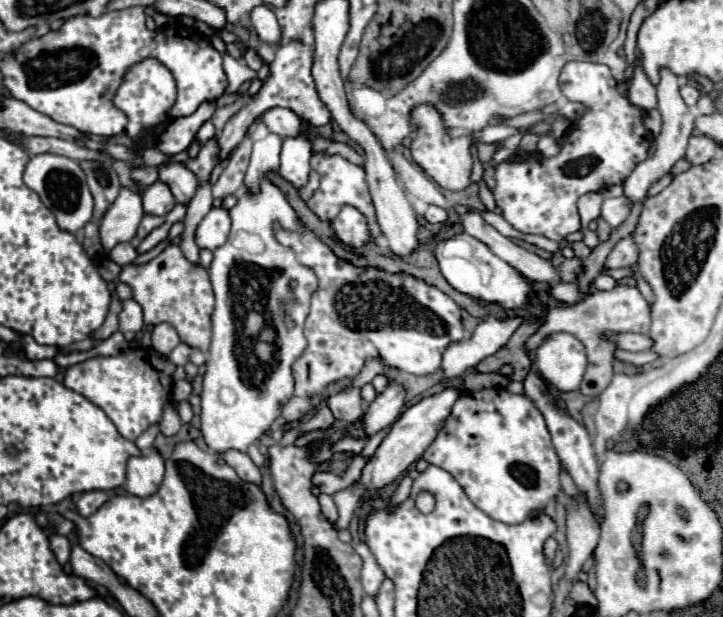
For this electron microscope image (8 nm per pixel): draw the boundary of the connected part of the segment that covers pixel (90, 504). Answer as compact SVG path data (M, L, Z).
M88 491L88 493L82 493L78 503L76 503L76 509L82 517L88 517L92 511L96 511L100 505L104 505L108 501L108 493L104 491Z

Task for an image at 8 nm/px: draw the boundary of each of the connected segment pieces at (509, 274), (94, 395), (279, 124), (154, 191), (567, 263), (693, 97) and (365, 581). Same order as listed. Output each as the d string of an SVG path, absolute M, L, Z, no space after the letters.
M460 233L460 235L456 235L456 237L448 239L448 241L440 241L436 245L436 259L438 259L440 271L446 277L446 281L454 289L458 289L460 293L466 293L470 297L496 303L496 305L500 305L504 309L514 309L514 311L528 309L530 297L532 297L530 283L522 277L522 273L518 273L506 261L496 257L478 239L474 239L474 237L466 235L466 233Z
M138 347L138 349L124 349L122 353L118 353L114 357L94 357L84 363L78 363L74 367L68 367L66 377L64 377L64 385L68 389L84 395L94 405L98 405L108 415L108 419L116 425L116 429L120 431L122 437L126 437L128 441L136 441L136 437L148 425L160 421L162 407L168 401L170 389L172 389L172 371L174 371L174 365L166 357L162 357L150 349Z
M282 107L264 111L260 121L268 127L268 131L280 137L292 137L304 131L304 121L298 115L294 115L290 109L282 109Z
M156 181L142 195L142 203L144 203L146 213L150 213L150 215L166 215L176 205L176 199L174 199L170 187L166 187L166 183Z
M572 257L572 259L564 259L564 263L558 267L558 271L562 271L562 279L578 279L578 275L584 271L582 259L580 257Z
M682 85L680 87L680 95L682 99L686 101L686 105L696 105L698 97L700 97L700 91L696 87L690 87L690 85Z
M360 543L360 545L354 545L354 549L356 549L356 553L362 557L362 561L364 561L364 565L362 565L362 575L360 575L362 585L364 585L364 591L366 591L366 595L376 597L376 593L378 593L382 581L386 579L386 575L384 575L384 571L378 567L378 563L376 563L372 551L368 549L368 545Z

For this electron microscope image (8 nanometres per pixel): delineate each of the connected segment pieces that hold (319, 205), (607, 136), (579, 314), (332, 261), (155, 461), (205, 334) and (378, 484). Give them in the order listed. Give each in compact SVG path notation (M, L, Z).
M314 153L312 155L312 169L320 175L320 185L312 193L312 197L306 201L306 205L318 215L318 219L332 221L334 215L338 215L338 211L344 205L352 205L352 207L356 207L368 219L370 241L376 241L382 235L382 231L378 227L378 221L376 221L376 215L374 215L374 203L370 199L368 185L364 181L364 169L354 165L354 163L350 163L350 161L346 161L340 155L326 155L326 153Z
M570 61L562 69L560 87L570 101L586 105L586 113L578 117L578 127L568 129L570 141L562 143L560 153L550 159L540 155L526 155L522 161L510 159L496 165L496 187L492 189L496 205L502 209L504 219L516 231L544 235L554 241L562 241L568 233L580 231L580 215L576 209L580 195L590 191L604 191L610 185L622 185L630 171L634 171L634 167L648 157L652 145L652 133L644 127L644 109L630 103L628 83L624 79L616 79L606 65Z
M616 285L612 291L594 291L582 303L578 303L578 307L552 309L546 315L544 323L538 327L538 331L528 337L524 347L526 347L526 351L534 351L552 333L570 333L570 335L578 337L582 341L582 345L586 347L586 355L588 355L588 367L584 373L584 383L580 385L580 393L598 397L608 387L608 383L612 381L612 375L614 375L616 345L612 341L604 339L604 335L606 333L618 335L618 333L628 333L628 331L630 333L648 333L650 331L648 329L648 313L650 313L648 301L642 297L638 287Z
M276 223L276 225L274 225L274 235L276 235L278 243L290 247L290 249L298 255L298 261L300 261L302 265L310 267L310 269L316 273L316 277L318 277L318 289L316 289L314 295L312 295L310 313L308 313L306 325L304 325L304 335L306 335L306 339L308 339L308 347L306 347L304 355L302 355L302 357L294 363L294 367L292 367L294 379L296 379L296 391L294 391L294 393L296 393L298 397L320 395L320 393L324 393L324 389L326 389L328 385L332 385L332 383L336 383L336 381L340 381L340 379L356 379L358 373L360 373L360 369L364 367L364 363L366 363L368 359L376 359L376 351L378 351L380 361L382 361L384 365L392 367L392 369L408 371L408 373L414 373L414 375L428 375L428 373L434 373L436 369L440 369L440 361L442 361L444 349L446 349L452 341L464 339L464 329L462 329L462 321L460 321L460 307L458 307L446 293L442 293L438 287L432 287L432 285L428 285L426 281L416 279L416 277L412 277L412 275L408 275L408 273L386 273L386 271L376 269L376 267L356 267L356 265L352 265L352 263L340 259L340 257L338 257L326 243L322 243L320 237L316 237L316 233L310 231L304 223L302 223L302 229L300 229L300 231L286 231L286 229L278 227L278 223Z
M152 447L140 457L128 459L124 489L136 497L148 497L158 491L164 479L164 457Z
M168 245L158 257L154 257L146 265L122 267L118 279L132 289L132 299L144 311L144 325L170 323L178 331L182 343L196 347L200 351L206 351L210 347L212 337L210 315L214 309L214 293L210 277L202 265L190 263L182 255L178 245Z
M444 389L438 395L426 397L420 403L408 407L398 419L396 423L390 427L388 435L384 437L384 441L380 443L380 447L376 449L376 453L366 461L366 467L362 469L362 477L358 479L360 487L368 489L368 491L376 491L386 487L388 483L392 483L394 479L398 479L414 461L418 461L422 457L422 453L426 451L426 447L434 441L440 425L444 423L444 419L450 415L450 409L454 405L454 401L460 397L458 391L454 389Z

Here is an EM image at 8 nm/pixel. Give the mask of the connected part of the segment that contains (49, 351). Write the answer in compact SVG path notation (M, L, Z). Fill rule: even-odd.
M22 335L22 347L24 347L24 351L26 351L26 357L28 359L54 359L60 351L58 351L58 347L46 347L46 345L40 345L40 343L36 343L30 335Z

